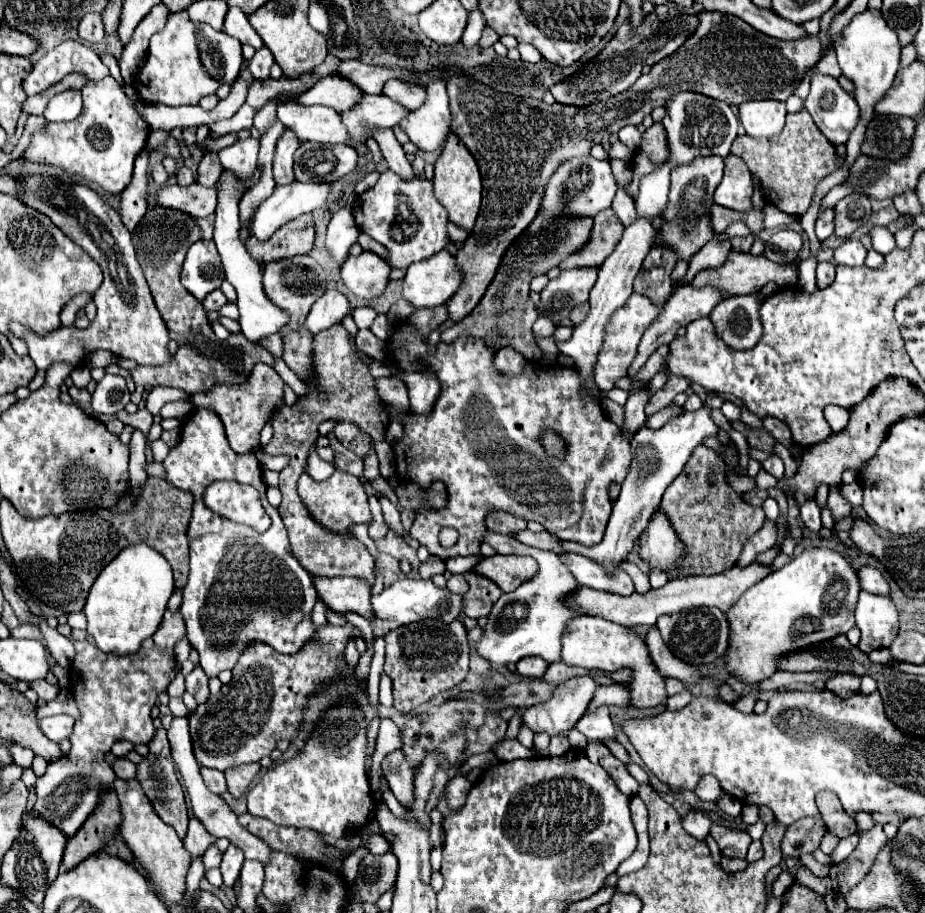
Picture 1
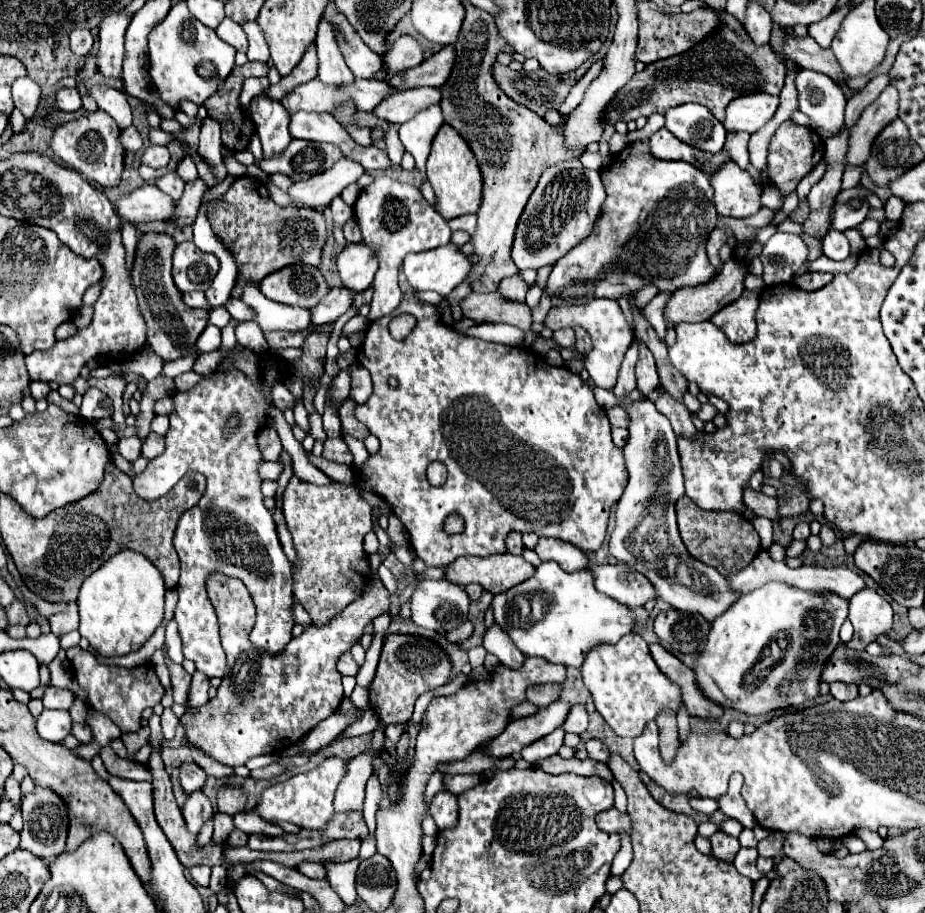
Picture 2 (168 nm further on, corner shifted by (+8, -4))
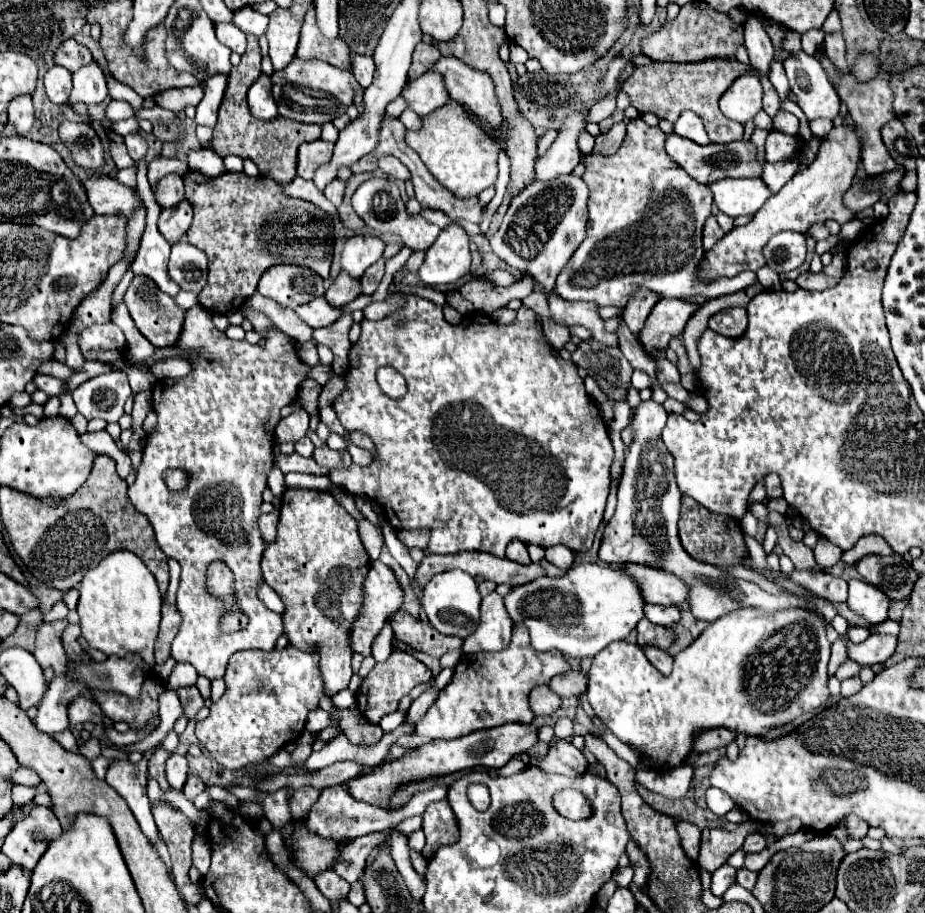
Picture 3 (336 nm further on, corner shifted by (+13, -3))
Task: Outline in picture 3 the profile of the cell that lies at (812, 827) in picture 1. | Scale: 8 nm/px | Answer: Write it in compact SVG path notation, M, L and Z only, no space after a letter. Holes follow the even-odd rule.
M754 833L754 835L746 837L746 843L742 847L744 847L746 853L760 853L760 851L764 851L768 847L768 841L766 841L766 837L762 833Z

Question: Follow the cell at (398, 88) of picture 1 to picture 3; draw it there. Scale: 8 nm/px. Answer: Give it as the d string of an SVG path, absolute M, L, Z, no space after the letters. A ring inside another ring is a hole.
M294 59L286 69L274 71L274 75L272 75L272 93L274 93L276 105L278 105L278 113L282 117L288 117L288 119L294 119L300 123L326 123L326 121L332 121L334 117L344 115L346 107L352 105L354 97L362 91L364 91L364 87L358 85L358 81L354 79L354 75L350 71L342 71L338 67L322 63L318 59L316 61L310 59L306 63L302 63L300 59Z

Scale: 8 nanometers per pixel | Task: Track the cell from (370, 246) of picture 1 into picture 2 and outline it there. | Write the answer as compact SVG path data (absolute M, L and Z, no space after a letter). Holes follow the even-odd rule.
M355 218L347 220L347 224L343 226L343 234L347 242L361 242L361 232L359 232L359 224L355 224Z

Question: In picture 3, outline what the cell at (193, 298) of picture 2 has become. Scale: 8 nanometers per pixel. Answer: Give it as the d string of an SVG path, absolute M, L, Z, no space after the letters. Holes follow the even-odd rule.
M138 163L138 193L146 205L146 231L140 241L140 249L134 257L132 271L136 275L146 275L158 283L158 287L168 293L170 297L176 297L180 293L178 285L168 275L168 255L170 255L170 243L162 239L162 233L156 229L156 221L160 215L160 207L154 203L154 195L150 191L150 183L146 179L146 163Z

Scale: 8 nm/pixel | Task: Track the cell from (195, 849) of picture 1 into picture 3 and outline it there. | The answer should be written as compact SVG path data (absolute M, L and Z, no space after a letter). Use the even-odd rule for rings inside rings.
M190 775L182 791L184 791L184 795L186 795L186 799L190 799L190 801L194 801L194 797L196 797L198 793L202 793L202 791L204 791L204 787L206 787L206 785L202 783L202 779L200 779L200 777L194 777L194 775Z

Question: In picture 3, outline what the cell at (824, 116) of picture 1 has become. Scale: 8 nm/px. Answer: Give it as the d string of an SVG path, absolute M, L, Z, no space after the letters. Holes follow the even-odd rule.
M798 51L784 59L784 69L790 81L790 89L808 119L834 119L838 115L840 99L816 57Z

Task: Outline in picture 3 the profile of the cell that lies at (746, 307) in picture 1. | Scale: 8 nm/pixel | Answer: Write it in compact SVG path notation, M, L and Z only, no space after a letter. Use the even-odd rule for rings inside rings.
M730 307L730 309L722 309L716 315L710 317L710 329L714 329L716 333L722 333L724 337L740 337L744 335L746 327L748 327L748 317L746 317L746 309L744 307Z

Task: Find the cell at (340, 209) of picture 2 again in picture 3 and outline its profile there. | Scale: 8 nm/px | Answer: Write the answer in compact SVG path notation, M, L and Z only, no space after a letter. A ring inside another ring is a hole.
M334 179L334 183L330 183L330 185L324 189L324 195L326 195L326 199L328 199L334 207L340 207L342 197L344 197L344 183L342 183L340 179Z

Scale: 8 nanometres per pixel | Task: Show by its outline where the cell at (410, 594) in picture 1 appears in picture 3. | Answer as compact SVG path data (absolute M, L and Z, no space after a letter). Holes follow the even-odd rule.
M446 571L438 573L430 579L430 583L424 587L424 595L420 599L420 605L432 623L434 629L438 629L444 635L458 635L466 637L472 631L472 625L478 625L478 615L480 615L480 593L476 587L476 581L466 575L464 571ZM458 619L458 623L456 623Z

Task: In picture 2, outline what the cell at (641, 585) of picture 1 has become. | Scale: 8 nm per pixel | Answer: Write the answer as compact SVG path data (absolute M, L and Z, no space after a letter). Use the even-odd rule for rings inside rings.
M539 538L535 552L541 560L557 562L565 572L587 568L587 556L573 544L557 540L557 538Z

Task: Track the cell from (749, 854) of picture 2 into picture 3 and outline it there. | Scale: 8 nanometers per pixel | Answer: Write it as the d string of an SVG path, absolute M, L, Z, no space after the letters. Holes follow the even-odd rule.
M724 865L724 867L720 867L720 869L716 869L714 873L712 873L712 893L714 895L722 895L734 881L736 881L736 871L738 869L734 869L732 865Z

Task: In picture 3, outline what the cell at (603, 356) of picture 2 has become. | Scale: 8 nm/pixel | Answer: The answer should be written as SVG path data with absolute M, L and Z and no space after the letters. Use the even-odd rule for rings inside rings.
M548 295L548 307L550 307L550 319L558 325L570 327L570 325L582 325L586 327L592 337L608 347L618 347L618 335L616 333L608 333L604 329L604 319L600 317L598 303L590 303L590 301L566 301L558 295Z

